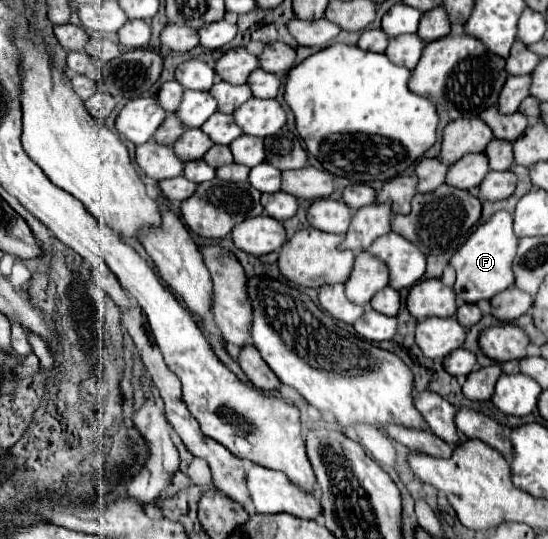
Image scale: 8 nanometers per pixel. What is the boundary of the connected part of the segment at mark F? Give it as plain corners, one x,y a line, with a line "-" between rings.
497,211
487,223
479,225
475,233
471,233
469,241
459,251
455,251
455,255
449,261
449,265
457,273
457,281
453,285
455,295
461,301
477,303
481,299
491,299
503,289
511,287
515,281
511,265
517,251
517,241
519,239
513,233
513,213

